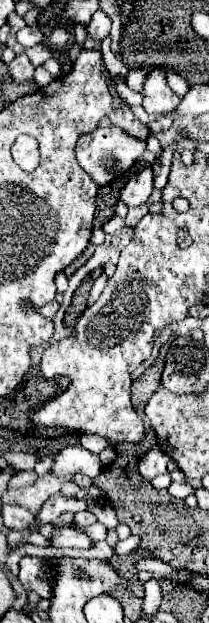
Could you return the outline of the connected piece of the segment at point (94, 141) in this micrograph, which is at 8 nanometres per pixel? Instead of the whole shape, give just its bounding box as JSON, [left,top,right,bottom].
[76,126,146,186]

